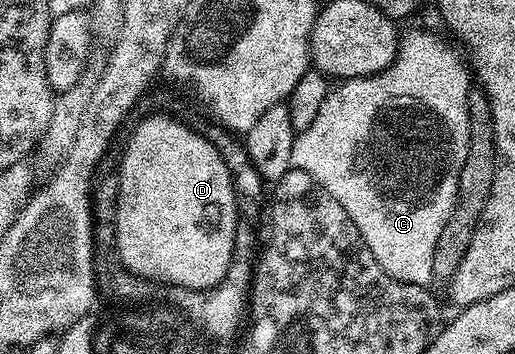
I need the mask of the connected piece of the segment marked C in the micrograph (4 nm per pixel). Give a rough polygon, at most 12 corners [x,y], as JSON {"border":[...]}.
{"border":[[436,31],[293,143],[397,280],[434,283],[471,72]]}

